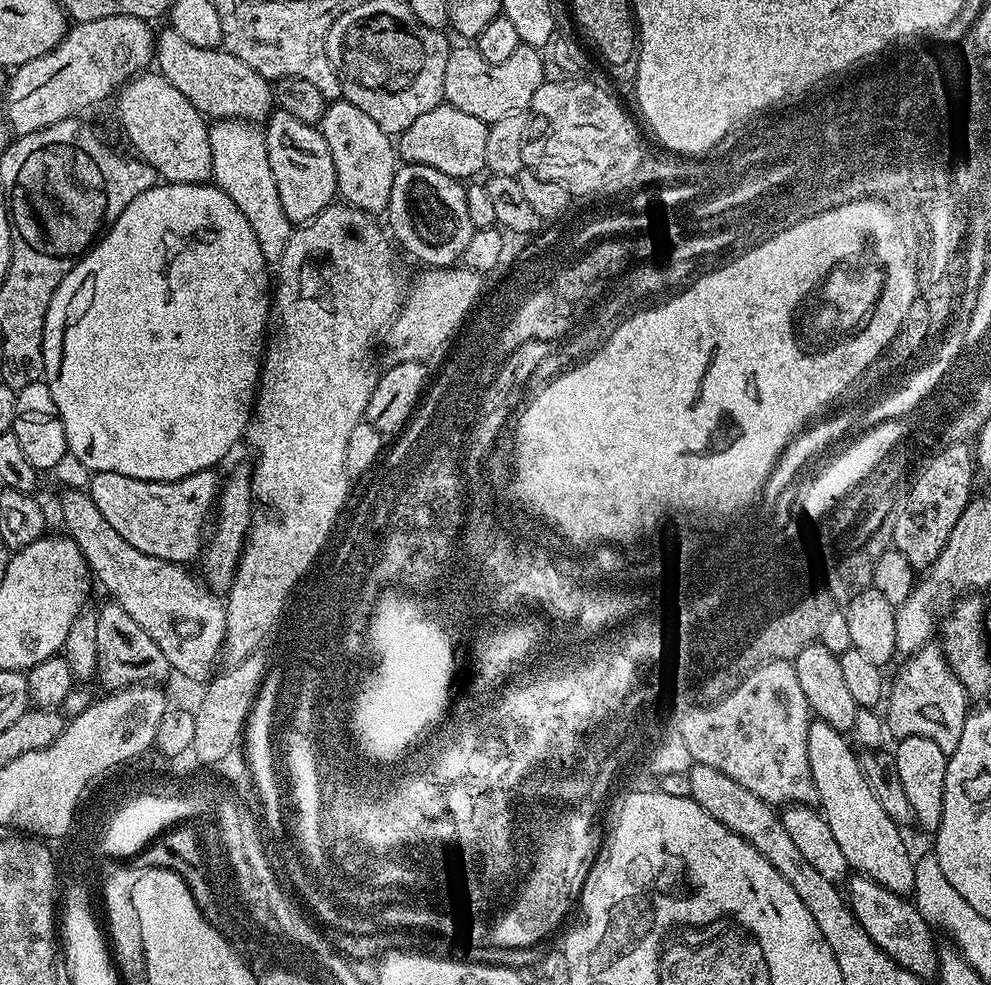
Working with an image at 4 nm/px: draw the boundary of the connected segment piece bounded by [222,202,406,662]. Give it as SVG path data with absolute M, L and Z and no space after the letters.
M333 202L328 205L326 210L322 210L308 223L299 225L291 233L289 242L286 243L286 250L278 263L280 277L277 280L275 277L274 280L274 295L270 300L266 347L264 359L260 365L260 383L256 389L254 411L252 419L248 422L246 433L246 444L248 440L249 446L256 448L256 465L250 468L250 487L254 493L255 503L259 507L261 504L264 509L261 512L259 509L253 515L252 527L248 529L244 553L240 555L240 565L236 567L236 577L232 579L232 586L226 592L226 635L222 652L225 657L228 655L228 660L232 662L240 661L257 651L262 645L260 643L267 638L268 631L272 627L275 629L281 623L286 611L284 603L287 602L288 595L294 592L300 581L308 575L320 553L323 552L325 544L329 543L331 536L328 535L331 534L332 527L335 526L336 519L339 518L340 511L343 510L344 503L348 500L350 477L346 470L346 441L350 438L350 430L354 430L354 426L365 419L370 394L378 379L377 369L372 369L372 364L368 361L368 351L371 350L376 335L378 335L378 340L381 333L396 319L406 299L406 280L404 284L404 272L400 269L399 258L396 257L397 249L394 247L389 233L385 229L384 233L372 220L375 219L369 213L360 212L351 204Z

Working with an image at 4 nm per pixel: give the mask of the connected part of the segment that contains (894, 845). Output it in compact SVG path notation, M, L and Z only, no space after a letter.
M817 719L809 723L806 758L814 778L819 811L834 833L842 854L846 854L849 869L886 886L886 890L907 897L914 886L913 853L908 853L904 845L901 825L892 821L890 814L882 810L878 798L874 798L874 790L870 790L858 766L858 755L851 747L849 737L834 730L834 726Z

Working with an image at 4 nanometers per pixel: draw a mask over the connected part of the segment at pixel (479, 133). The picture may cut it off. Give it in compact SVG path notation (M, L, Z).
M445 102L434 110L426 110L422 118L417 118L404 132L399 133L398 152L409 164L434 166L434 170L442 170L442 174L447 176L476 178L479 172L485 171L487 133L488 125L484 121Z

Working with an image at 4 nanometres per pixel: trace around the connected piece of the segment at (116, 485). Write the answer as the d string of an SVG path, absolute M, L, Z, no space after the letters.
M212 470L195 472L181 480L161 482L155 478L139 480L126 474L97 472L86 488L94 506L102 510L102 518L106 518L130 546L171 564L187 565L188 560L196 555L197 559L202 552L202 541L206 536L204 523L213 515L218 499L216 474Z

